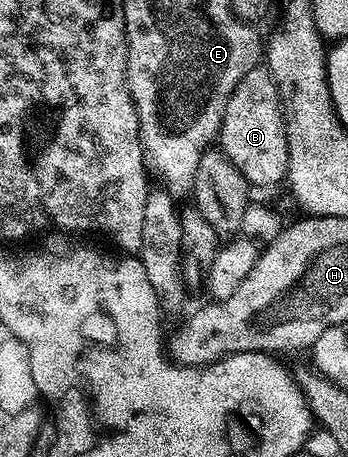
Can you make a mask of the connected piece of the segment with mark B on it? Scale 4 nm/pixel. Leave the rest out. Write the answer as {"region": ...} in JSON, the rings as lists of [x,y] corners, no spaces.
{"region":[[[260,65],[249,69],[233,89],[225,105],[223,124],[219,127],[218,146],[229,161],[255,187],[271,187],[287,178],[287,124],[283,121],[283,100],[271,72]]]}

